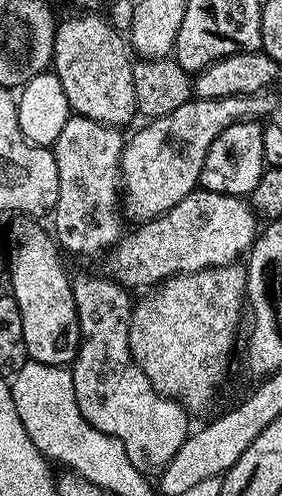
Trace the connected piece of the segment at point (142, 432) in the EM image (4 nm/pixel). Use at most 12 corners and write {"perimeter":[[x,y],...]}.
{"perimeter":[[70,282],[78,412],[145,476],[188,438],[190,414],[128,347],[134,298]]}

